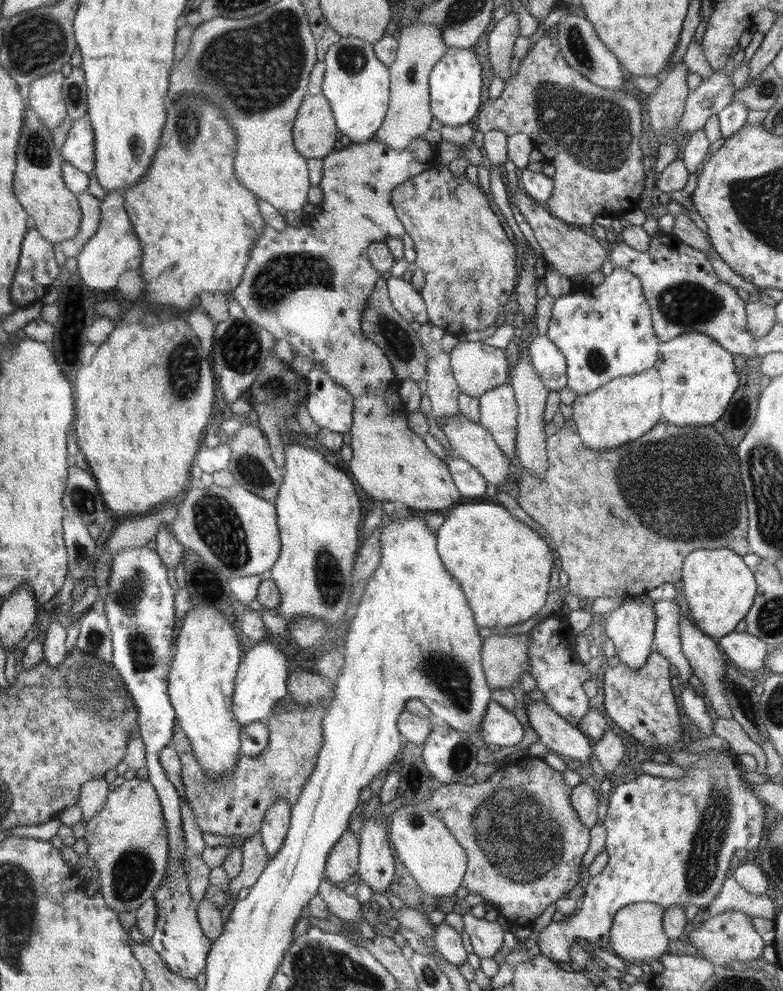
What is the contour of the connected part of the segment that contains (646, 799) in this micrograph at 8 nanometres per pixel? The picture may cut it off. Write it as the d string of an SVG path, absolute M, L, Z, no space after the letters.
M708 750L700 754L705 756L713 753L715 757L712 762L698 760L691 767L683 768L686 776L680 780L665 780L643 773L632 782L619 781L612 787L608 814L604 820L608 863L602 872L590 878L580 911L566 917L563 922L548 924L540 932L538 944L542 955L566 966L569 961L568 950L580 938L603 948L609 947L614 915L628 904L654 903L663 909L672 905L685 907L693 904L707 912L722 890L734 852L746 850L752 853L762 840L766 820L766 803L754 795L751 784L742 780L743 771L736 754L726 752L723 755L723 750Z

